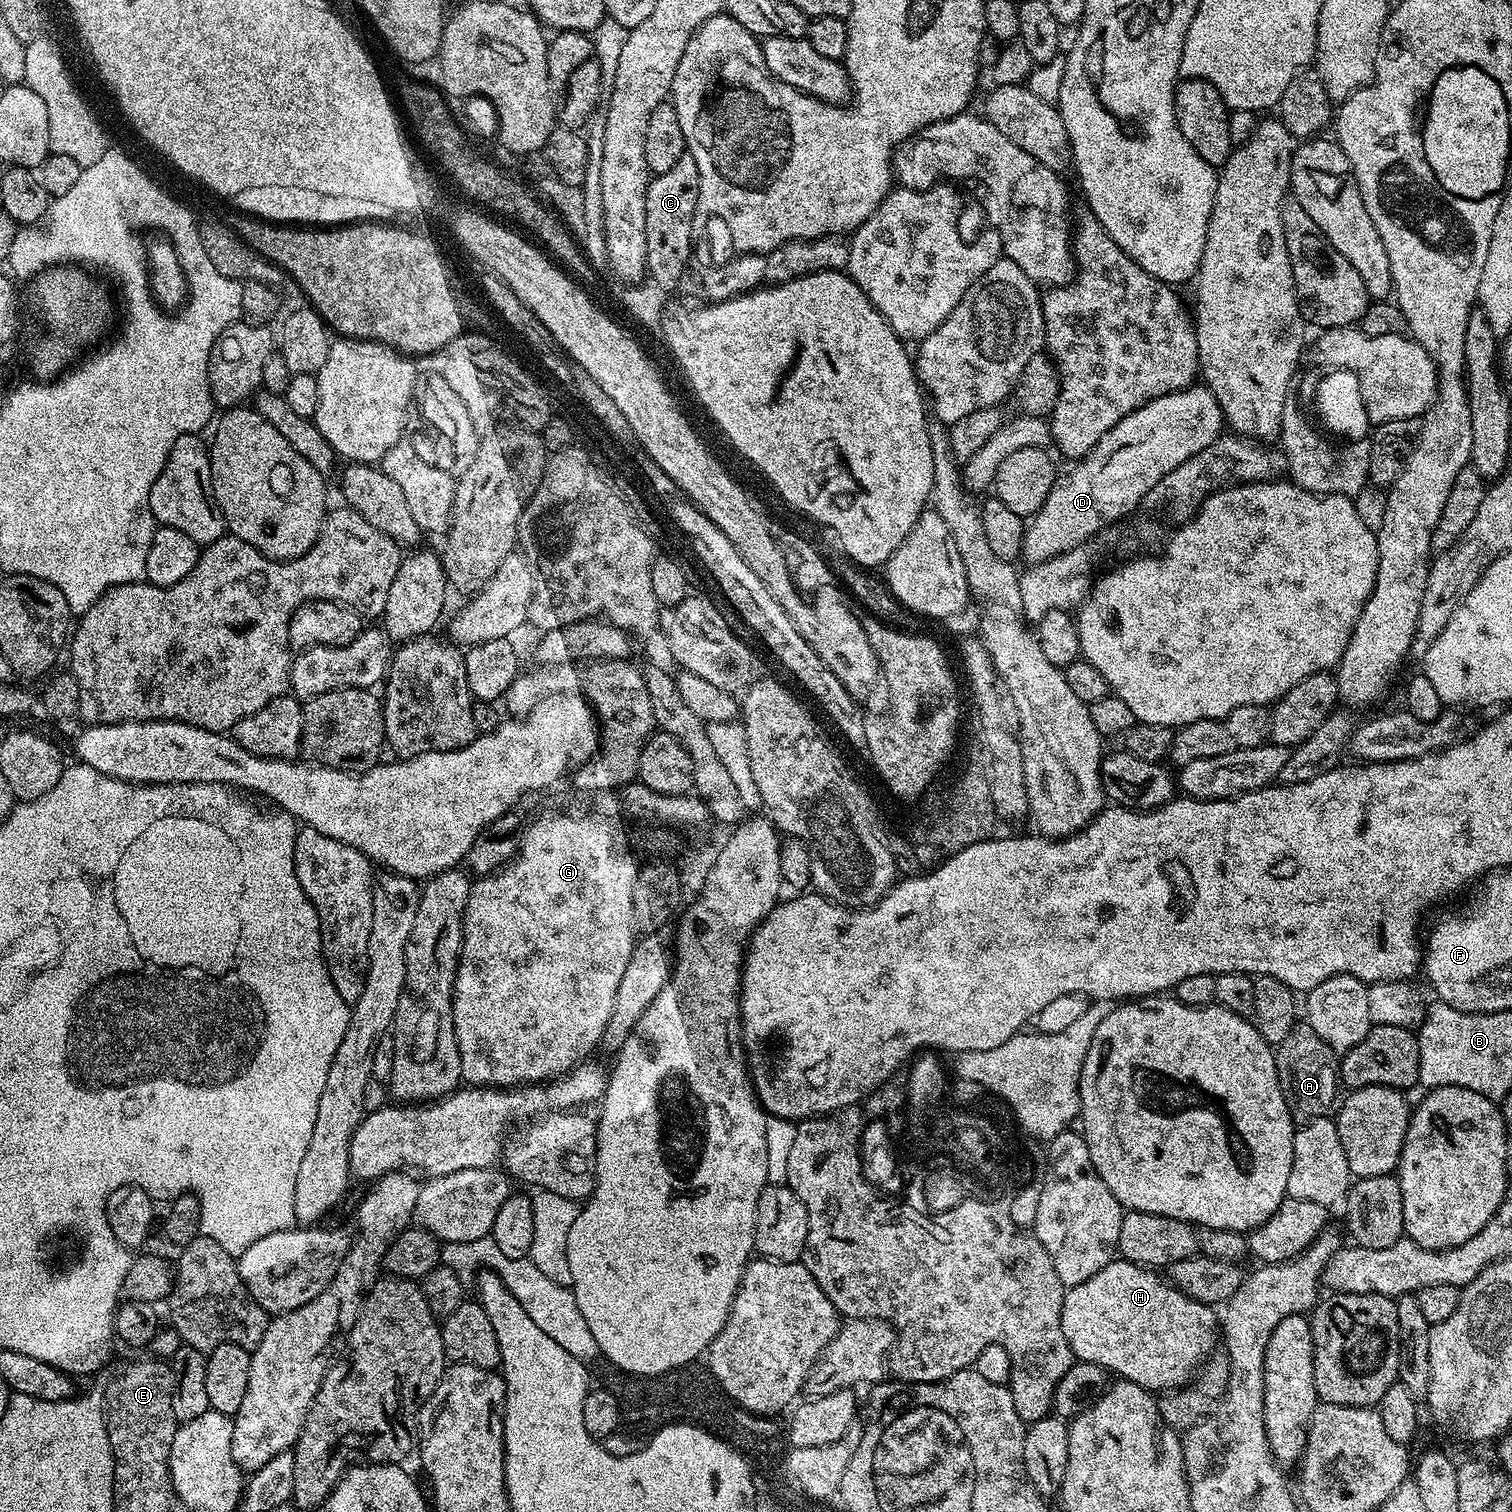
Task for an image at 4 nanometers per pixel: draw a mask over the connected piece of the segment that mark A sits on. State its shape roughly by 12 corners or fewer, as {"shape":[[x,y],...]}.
{"shape":[[1307,1022],[1275,1045],[1293,1121],[1337,1107],[1337,1053]]}

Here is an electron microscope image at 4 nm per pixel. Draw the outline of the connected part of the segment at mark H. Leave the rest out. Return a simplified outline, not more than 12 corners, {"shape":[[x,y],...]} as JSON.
{"shape":[[1123,1258],[1069,1288],[1077,1361],[1153,1394],[1215,1350],[1218,1312]]}

